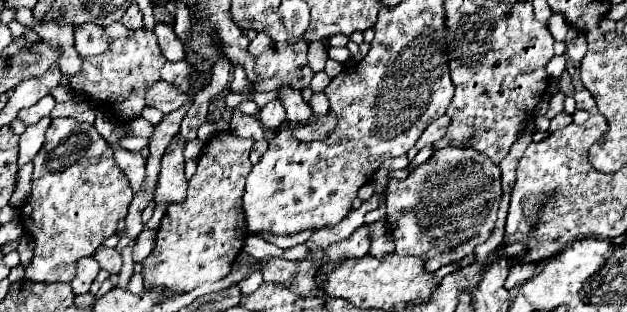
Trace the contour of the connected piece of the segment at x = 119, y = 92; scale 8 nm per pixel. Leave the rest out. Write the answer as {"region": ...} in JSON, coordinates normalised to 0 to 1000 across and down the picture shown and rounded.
{"region":[[[190,67],[167,87],[174,119],[174,157],[155,183],[136,183],[132,221],[110,253],[116,292],[136,292],[148,311],[148,324],[161,330],[161,343],[177,369],[193,369],[199,381],[222,375],[231,343],[231,292],[247,260],[270,260],[285,279],[285,292],[298,292],[305,279],[305,215],[298,196],[266,196],[250,144],[247,106],[219,93],[209,99],[196,87]]]}

